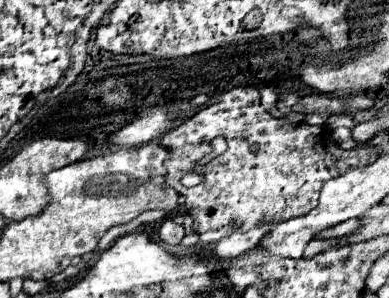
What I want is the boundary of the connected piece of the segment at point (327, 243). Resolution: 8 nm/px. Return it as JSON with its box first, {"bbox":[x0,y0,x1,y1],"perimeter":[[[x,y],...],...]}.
{"bbox":[303,239,339,259],"perimeter":[[[313,239],[313,241],[307,245],[303,257],[311,259],[311,257],[315,257],[317,253],[323,253],[323,251],[327,251],[327,249],[331,249],[331,247],[339,247],[339,243],[337,243],[335,239]]]}

